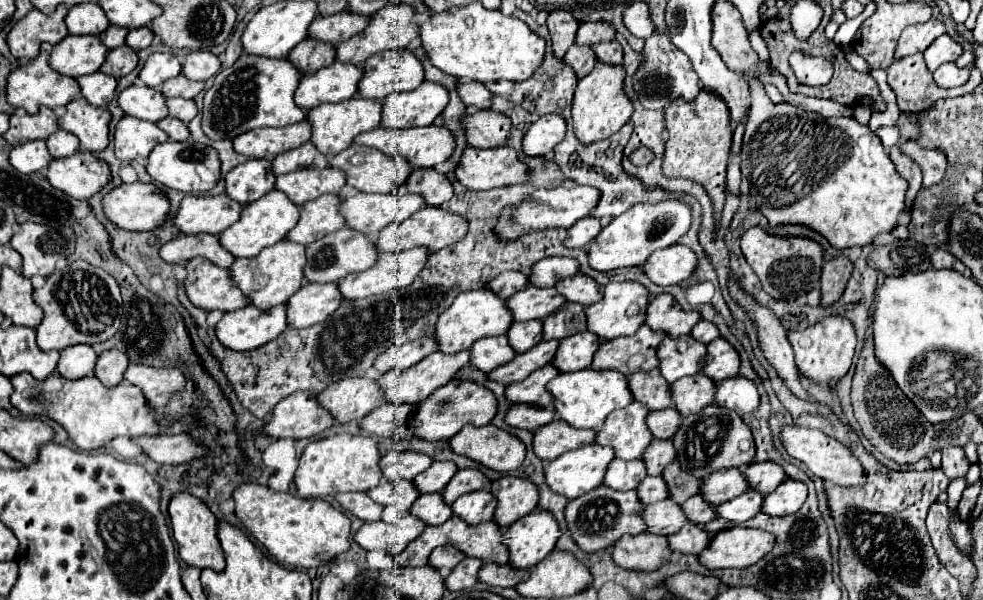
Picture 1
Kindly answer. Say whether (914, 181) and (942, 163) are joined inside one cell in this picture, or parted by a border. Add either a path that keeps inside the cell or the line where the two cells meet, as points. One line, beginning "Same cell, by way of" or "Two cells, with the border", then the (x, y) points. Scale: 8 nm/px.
Two cells, with the border (899, 147), (899, 151), (903, 155), (908, 156), (910, 160), (916, 162), (921, 168), (923, 187)

